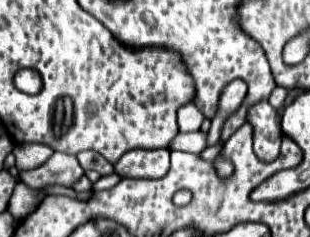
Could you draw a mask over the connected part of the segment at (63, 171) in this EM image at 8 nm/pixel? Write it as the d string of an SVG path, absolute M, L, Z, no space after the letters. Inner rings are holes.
M54 152L53 155L37 169L19 171L19 181L31 187L47 187L47 185L63 185L73 187L83 175L81 165L76 156Z

